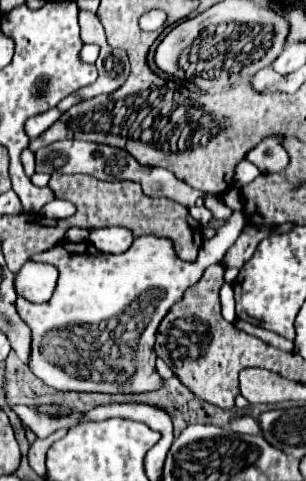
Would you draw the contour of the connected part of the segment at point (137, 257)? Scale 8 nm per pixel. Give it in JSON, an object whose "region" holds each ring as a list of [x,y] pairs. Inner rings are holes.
{"region":[[[232,211],[220,233],[202,243],[196,263],[178,259],[172,243],[162,237],[140,237],[120,255],[102,253],[90,241],[60,241],[50,251],[34,255],[36,261],[58,265],[60,277],[48,303],[34,305],[22,297],[16,301],[18,315],[32,331],[30,371],[60,391],[132,395],[162,389],[164,379],[154,367],[156,353],[152,349],[156,327],[206,267],[222,263],[244,223],[244,213]]]}

